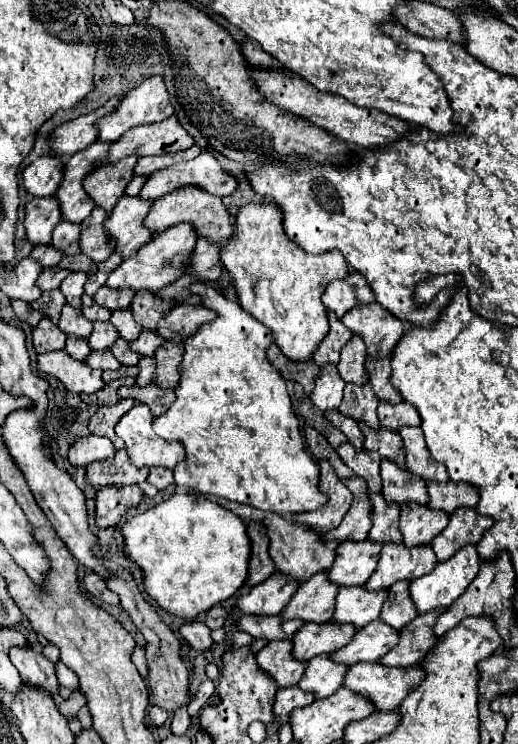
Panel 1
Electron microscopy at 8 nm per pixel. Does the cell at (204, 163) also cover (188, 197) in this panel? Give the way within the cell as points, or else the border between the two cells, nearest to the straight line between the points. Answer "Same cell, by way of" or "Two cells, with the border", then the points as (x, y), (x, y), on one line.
Two cells, with the border (161, 199), (166, 197), (166, 195), (175, 193), (175, 190), (183, 189), (187, 186), (204, 190), (204, 193), (209, 193), (219, 198)

